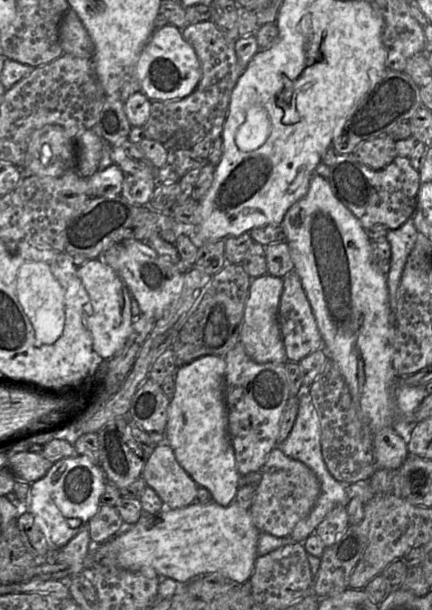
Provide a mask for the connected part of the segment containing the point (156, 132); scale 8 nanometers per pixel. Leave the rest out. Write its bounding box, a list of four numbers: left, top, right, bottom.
[143,20,244,151]

